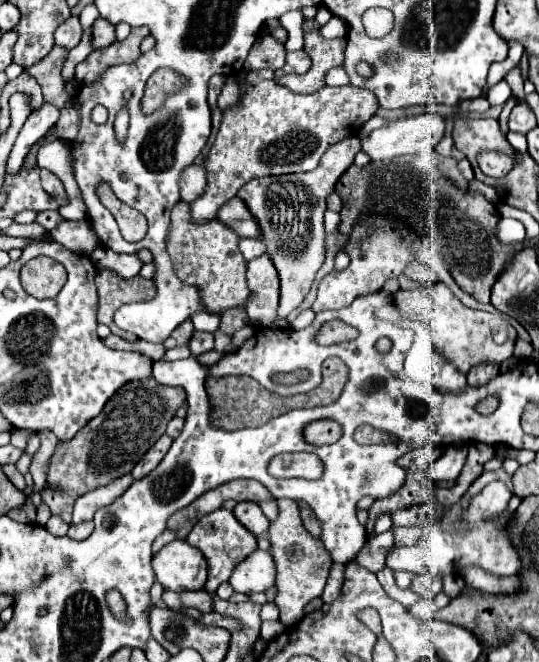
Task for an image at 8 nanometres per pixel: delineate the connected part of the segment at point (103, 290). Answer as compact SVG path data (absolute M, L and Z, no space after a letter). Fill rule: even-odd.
M99 270L95 276L95 284L97 284L97 294L99 294L99 310L97 310L99 324L107 324L111 328L111 332L121 338L135 340L133 334L127 334L115 326L113 314L123 304L153 300L155 298L155 284L147 278L141 278L141 276L123 280L111 270Z

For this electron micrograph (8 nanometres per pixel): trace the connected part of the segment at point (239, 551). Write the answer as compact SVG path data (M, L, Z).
M219 508L211 514L205 514L189 532L187 536L189 544L199 548L207 560L207 566L209 566L209 578L207 578L207 584L205 584L205 590L209 592L215 592L217 586L225 580L229 580L233 568L245 560L255 548L257 548L257 536L251 534L243 524L239 524L239 520L233 516L233 512L225 510L225 508Z

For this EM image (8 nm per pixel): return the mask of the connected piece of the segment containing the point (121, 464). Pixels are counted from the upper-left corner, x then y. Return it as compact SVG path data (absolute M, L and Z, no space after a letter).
M155 378L127 382L107 402L101 414L87 422L87 426L83 426L75 438L57 444L47 466L45 488L41 490L43 502L53 514L59 514L65 522L71 522L75 500L129 474L141 456L163 436L167 422L175 416L183 402L185 392L181 388L159 386Z

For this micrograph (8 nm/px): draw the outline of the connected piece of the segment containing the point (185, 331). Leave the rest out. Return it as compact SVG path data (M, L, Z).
M187 320L187 322L183 322L181 326L177 326L175 328L175 332L165 340L165 350L169 350L169 348L175 348L175 346L183 346L183 344L187 344L189 340L191 340L191 334L193 334L195 330L193 330L193 324L191 324L191 320Z

